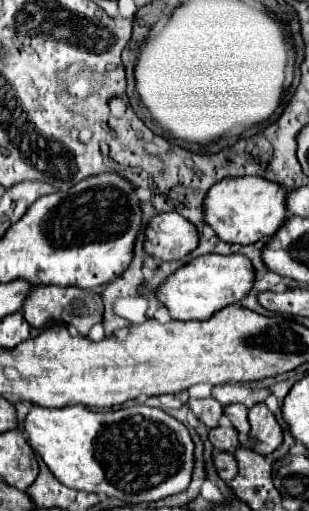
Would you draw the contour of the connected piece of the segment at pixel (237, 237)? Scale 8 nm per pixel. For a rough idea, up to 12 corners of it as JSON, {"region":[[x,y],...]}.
{"region":[[261,176],[225,178],[205,218],[231,244],[271,238],[287,190]]}

